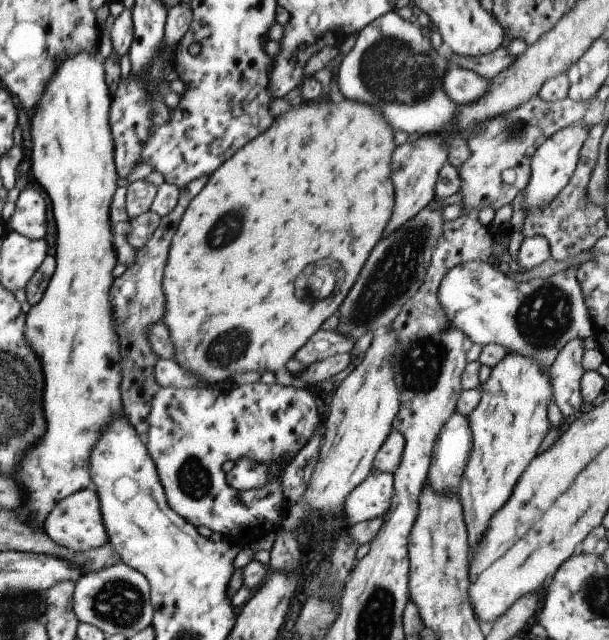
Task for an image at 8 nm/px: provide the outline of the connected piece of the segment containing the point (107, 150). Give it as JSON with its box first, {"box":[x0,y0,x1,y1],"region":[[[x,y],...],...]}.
{"box":[20,51,123,523],"region":[[[80,51],[78,55],[74,57],[66,57],[60,65],[58,65],[58,71],[52,75],[52,79],[48,81],[44,93],[42,93],[42,99],[40,103],[36,105],[34,109],[34,117],[32,117],[31,123],[31,138],[32,138],[32,158],[31,158],[31,171],[34,181],[36,181],[48,194],[50,201],[52,202],[52,213],[54,213],[54,221],[56,222],[57,233],[56,235],[56,262],[54,273],[48,281],[48,287],[40,299],[38,305],[34,305],[30,311],[26,313],[26,325],[24,327],[24,337],[28,341],[28,345],[32,345],[36,349],[36,353],[40,353],[40,359],[42,359],[42,367],[44,367],[44,377],[46,377],[46,393],[44,393],[44,415],[46,415],[46,425],[48,425],[48,431],[44,435],[44,441],[40,441],[40,445],[34,445],[30,451],[28,451],[28,457],[24,457],[24,465],[20,465],[20,473],[22,473],[22,487],[26,489],[28,493],[28,501],[26,505],[36,511],[36,521],[42,523],[46,519],[46,515],[53,509],[58,502],[63,501],[71,494],[77,493],[82,489],[92,486],[91,478],[89,477],[89,458],[93,447],[96,443],[96,437],[100,437],[100,431],[104,429],[106,421],[110,421],[110,417],[114,412],[119,412],[123,409],[121,401],[121,372],[120,372],[120,359],[122,355],[118,353],[118,337],[116,337],[116,325],[112,319],[112,307],[110,307],[110,295],[112,283],[114,283],[114,275],[112,270],[117,263],[116,253],[113,245],[113,234],[111,231],[111,222],[109,219],[109,208],[112,202],[115,190],[117,189],[117,170],[115,167],[115,154],[114,154],[114,139],[112,139],[112,133],[110,133],[109,109],[111,105],[111,93],[108,90],[106,82],[104,82],[104,64],[98,61],[95,53],[88,53],[88,51]]]}

